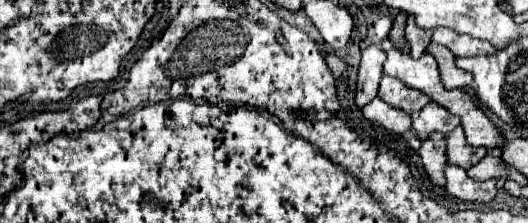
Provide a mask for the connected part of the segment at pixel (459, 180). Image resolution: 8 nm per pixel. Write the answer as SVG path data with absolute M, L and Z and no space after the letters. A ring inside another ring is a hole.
M447 165L445 169L445 191L457 199L467 199L467 201L481 201L481 203L489 203L495 193L497 193L497 181L495 179L487 179L487 181L475 181L469 179L465 169L455 167L455 165Z

